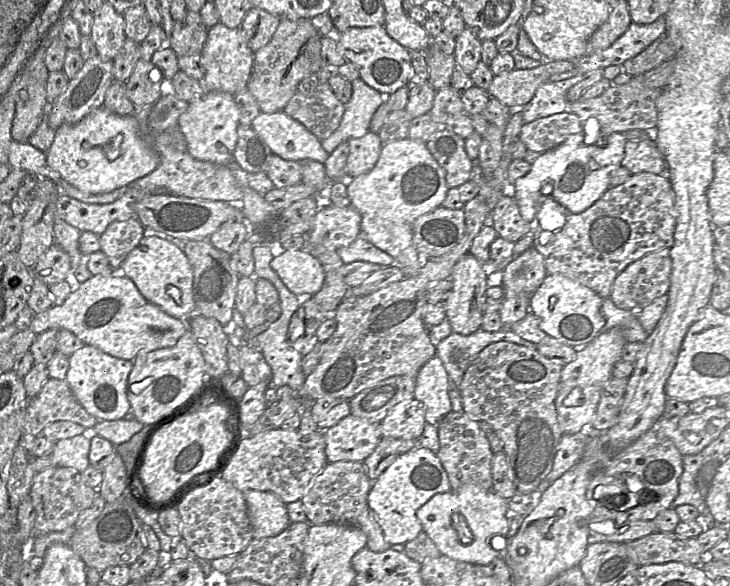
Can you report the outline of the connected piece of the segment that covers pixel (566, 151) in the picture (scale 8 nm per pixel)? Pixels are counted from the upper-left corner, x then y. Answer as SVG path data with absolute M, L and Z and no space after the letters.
M578 133L571 135L557 147L541 153L532 163L529 172L511 184L511 194L522 218L532 224L546 196L550 196L573 214L585 211L610 188L610 174L621 167L626 142L623 133L612 133L603 146L586 144L583 133Z

